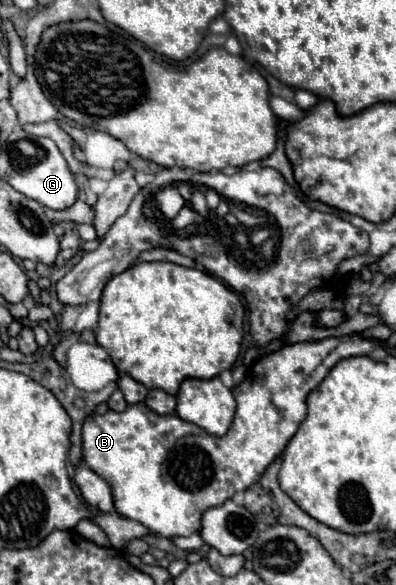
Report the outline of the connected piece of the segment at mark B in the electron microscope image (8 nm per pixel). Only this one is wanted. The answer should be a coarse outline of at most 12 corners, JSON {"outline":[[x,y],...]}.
{"outline":[[362,334],[288,344],[224,436],[144,402],[88,416],[84,464],[172,538],[254,486]]}

